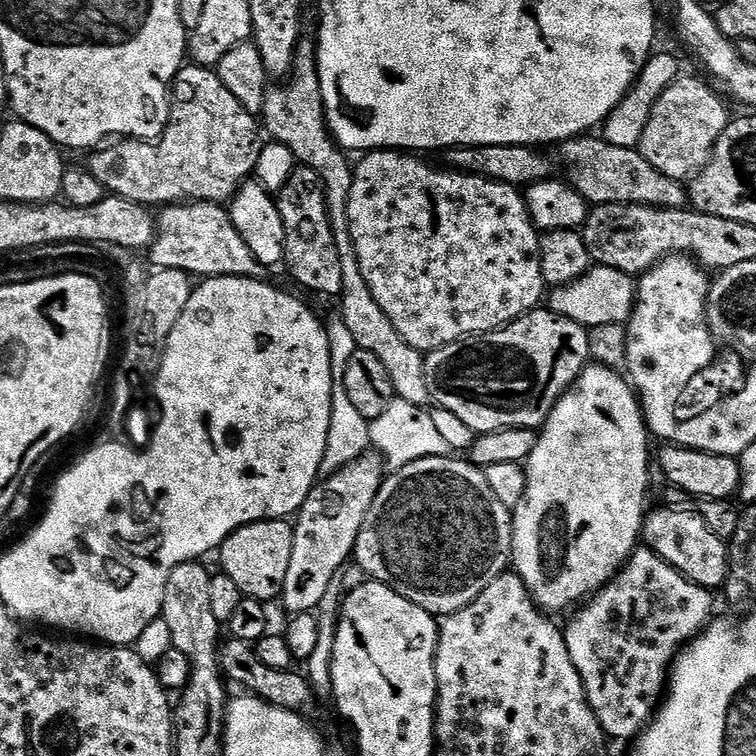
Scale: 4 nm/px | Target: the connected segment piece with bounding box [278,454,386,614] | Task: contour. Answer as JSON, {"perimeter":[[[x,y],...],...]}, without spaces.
{"perimeter":[[[365,454],[342,466],[333,476],[323,477],[310,490],[294,520],[290,570],[286,570],[286,582],[278,597],[288,614],[315,613],[319,609],[326,590],[337,583],[340,567],[353,559],[362,522],[366,522],[366,514],[370,514],[370,506],[385,479],[384,461],[375,454]]]}

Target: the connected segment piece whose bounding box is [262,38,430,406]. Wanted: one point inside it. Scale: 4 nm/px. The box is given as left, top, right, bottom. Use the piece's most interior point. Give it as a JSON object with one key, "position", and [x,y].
{"position":[294,115]}

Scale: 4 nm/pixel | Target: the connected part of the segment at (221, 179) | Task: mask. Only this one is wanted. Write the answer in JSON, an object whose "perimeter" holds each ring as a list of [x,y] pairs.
{"perimeter":[[[193,63],[181,68],[173,80],[170,107],[173,108],[174,114],[178,114],[178,136],[161,136],[155,143],[131,138],[109,143],[89,155],[93,156],[89,158],[88,164],[86,163],[87,171],[92,172],[98,182],[102,182],[105,193],[121,196],[135,204],[167,206],[201,200],[223,205],[231,201],[232,195],[239,190],[240,185],[256,170],[258,154],[262,147],[262,132],[258,127],[257,117],[251,116],[239,104],[238,98],[234,98],[234,94],[230,94],[230,90],[222,86],[222,78],[218,78],[216,71],[201,68]]]}

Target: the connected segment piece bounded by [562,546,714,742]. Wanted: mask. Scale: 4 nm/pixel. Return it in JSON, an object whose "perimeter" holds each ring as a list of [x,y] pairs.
{"perimeter":[[[640,546],[637,547],[636,551],[632,553],[632,556],[625,562],[623,568],[617,572],[611,584],[601,588],[599,592],[592,593],[589,599],[583,601],[567,617],[567,619],[569,618],[568,625],[565,623],[562,628],[566,650],[570,650],[570,662],[574,662],[578,674],[582,678],[582,686],[586,690],[586,698],[590,702],[590,706],[594,710],[598,722],[602,726],[605,737],[612,739],[613,736],[616,740],[629,740],[629,742],[632,742],[644,731],[646,725],[655,716],[657,708],[662,703],[662,693],[665,691],[673,660],[684,651],[684,648],[691,640],[696,639],[708,627],[710,621],[713,619],[712,596],[713,593],[709,589],[690,582],[682,573],[674,570],[674,566],[670,566],[662,558],[658,558],[658,554],[654,554],[648,548]]]}

